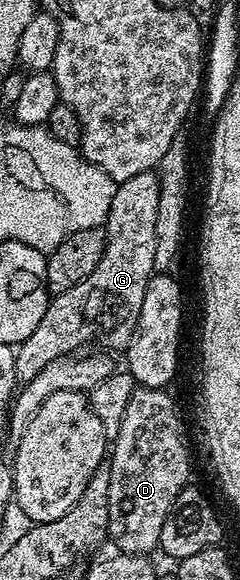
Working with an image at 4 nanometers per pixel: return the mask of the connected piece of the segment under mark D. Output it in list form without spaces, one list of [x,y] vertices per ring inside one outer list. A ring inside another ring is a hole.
[[[137,386],[133,391],[129,407],[127,408],[127,416],[123,416],[123,428],[119,428],[119,436],[112,439],[111,442],[111,461],[108,463],[111,472],[111,480],[109,481],[109,533],[108,541],[114,542],[118,546],[116,548],[122,555],[152,555],[152,550],[156,551],[161,544],[161,533],[163,532],[163,520],[167,520],[167,516],[173,511],[175,500],[179,496],[179,492],[190,485],[189,478],[189,438],[185,435],[185,422],[181,419],[181,410],[177,407],[175,399],[169,395],[168,389],[162,388],[156,390],[150,386]],[[125,430],[141,430],[141,434],[125,434]]]

